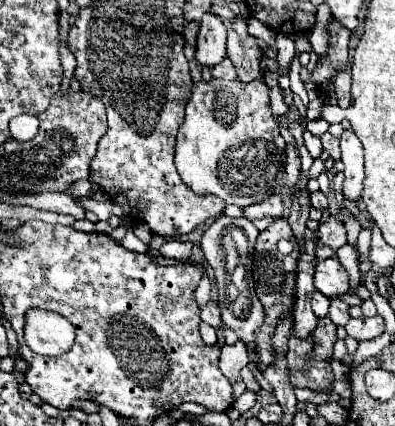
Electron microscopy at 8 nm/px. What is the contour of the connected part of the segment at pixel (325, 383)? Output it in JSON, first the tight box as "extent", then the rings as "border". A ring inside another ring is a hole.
{"extent":[285,317,337,397],"border":[[[319,317],[317,319],[317,327],[315,327],[315,333],[311,333],[311,337],[307,337],[307,341],[299,341],[299,337],[295,337],[291,333],[289,337],[289,345],[287,345],[287,353],[285,353],[285,359],[287,359],[287,375],[289,375],[289,383],[293,387],[305,387],[305,389],[311,389],[311,391],[319,391],[319,393],[327,393],[329,397],[333,397],[333,373],[331,373],[331,351],[333,351],[333,345],[337,341],[335,337],[335,325],[331,323],[329,317]]]}

